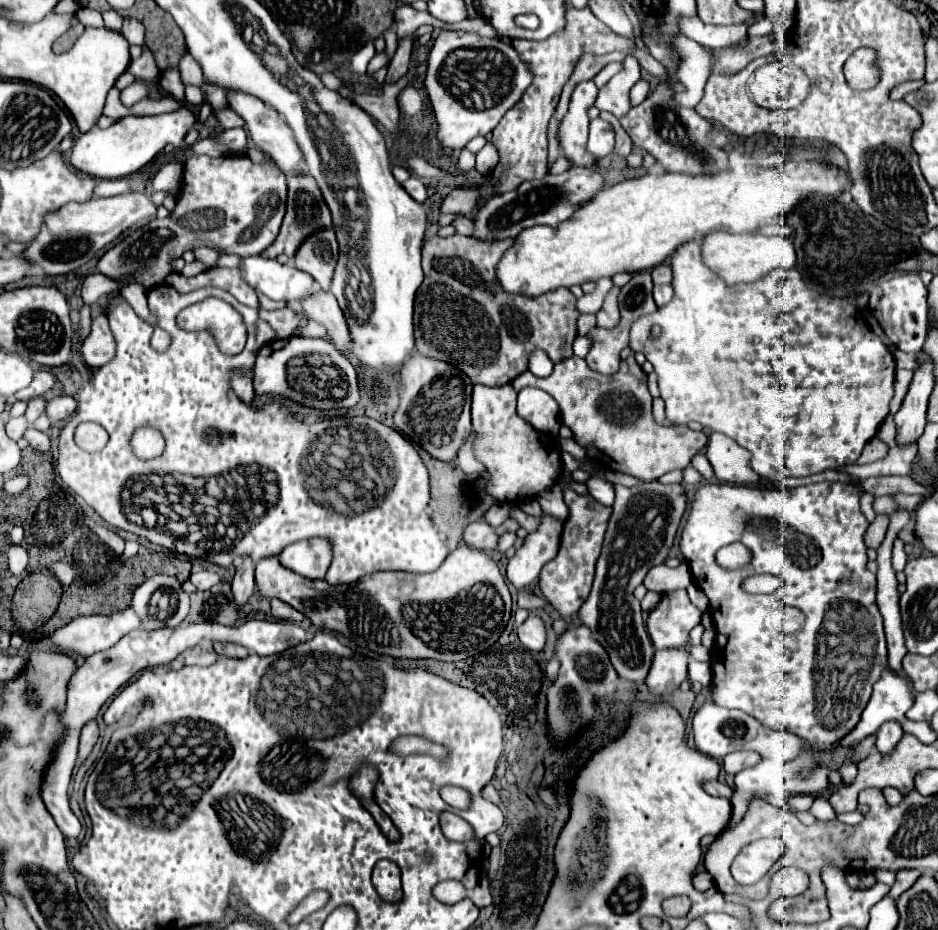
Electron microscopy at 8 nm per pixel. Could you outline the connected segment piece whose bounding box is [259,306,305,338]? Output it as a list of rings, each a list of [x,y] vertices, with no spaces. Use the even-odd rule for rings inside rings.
[[[285,306],[281,310],[261,310],[259,318],[263,318],[265,322],[269,322],[269,326],[277,332],[279,338],[287,338],[291,336],[291,330],[295,330],[299,326],[299,322],[305,318],[303,312],[299,312],[295,306]]]

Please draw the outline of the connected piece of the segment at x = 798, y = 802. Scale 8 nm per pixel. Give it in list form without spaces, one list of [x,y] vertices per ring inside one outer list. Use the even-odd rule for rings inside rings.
[[[801,794],[801,796],[793,796],[793,798],[791,798],[791,806],[793,806],[793,808],[795,808],[797,812],[807,812],[807,810],[811,808],[813,800],[815,800],[815,796],[811,796],[811,794]]]

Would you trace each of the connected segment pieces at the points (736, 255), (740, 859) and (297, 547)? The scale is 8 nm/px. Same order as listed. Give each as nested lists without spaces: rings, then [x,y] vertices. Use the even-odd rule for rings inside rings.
[[[713,232],[703,238],[703,262],[717,272],[729,286],[739,282],[755,282],[767,276],[775,268],[795,266],[795,244],[791,238],[783,236],[763,236],[763,234],[733,234],[733,232]]]
[[[763,838],[747,844],[731,866],[731,874],[741,884],[755,884],[761,880],[769,868],[785,854],[785,846],[779,838]]]
[[[311,538],[289,544],[279,554],[279,562],[305,578],[323,578],[331,564],[331,540]]]

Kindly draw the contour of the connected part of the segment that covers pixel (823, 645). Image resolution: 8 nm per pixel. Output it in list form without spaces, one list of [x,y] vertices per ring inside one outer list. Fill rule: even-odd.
[[[703,482],[695,490],[695,498],[691,502],[691,512],[687,516],[687,522],[681,532],[681,542],[679,548],[691,568],[693,582],[697,588],[705,592],[709,598],[709,612],[717,630],[715,644],[711,648],[711,670],[713,670],[713,700],[715,704],[723,708],[737,708],[747,712],[749,716],[755,716],[763,726],[771,730],[785,730],[795,736],[799,736],[805,742],[819,744],[819,746],[831,746],[835,740],[841,740],[845,734],[849,734],[855,724],[859,722],[859,716],[863,708],[867,706],[871,698],[871,686],[879,680],[881,672],[887,668],[887,648],[885,648],[885,634],[883,634],[883,618],[877,610],[875,604],[875,574],[867,570],[867,546],[863,542],[863,534],[869,528],[869,520],[861,514],[859,510],[859,488],[843,482],[817,482],[817,484],[807,484],[799,488],[753,488],[753,486],[733,486],[733,484],[719,484],[719,482]],[[731,542],[741,542],[747,548],[751,548],[753,560],[747,568],[741,570],[723,570],[717,568],[715,562],[715,552],[717,548],[731,544]],[[755,574],[775,574],[783,578],[783,588],[779,588],[775,594],[747,594],[741,590],[741,582],[749,576]]]

